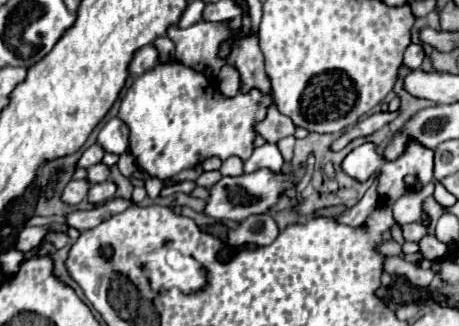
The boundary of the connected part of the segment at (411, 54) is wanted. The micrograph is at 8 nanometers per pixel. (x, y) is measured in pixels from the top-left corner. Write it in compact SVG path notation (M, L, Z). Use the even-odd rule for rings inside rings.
M408 45L406 53L404 53L404 67L408 69L418 69L424 61L424 51L422 51L422 45Z

